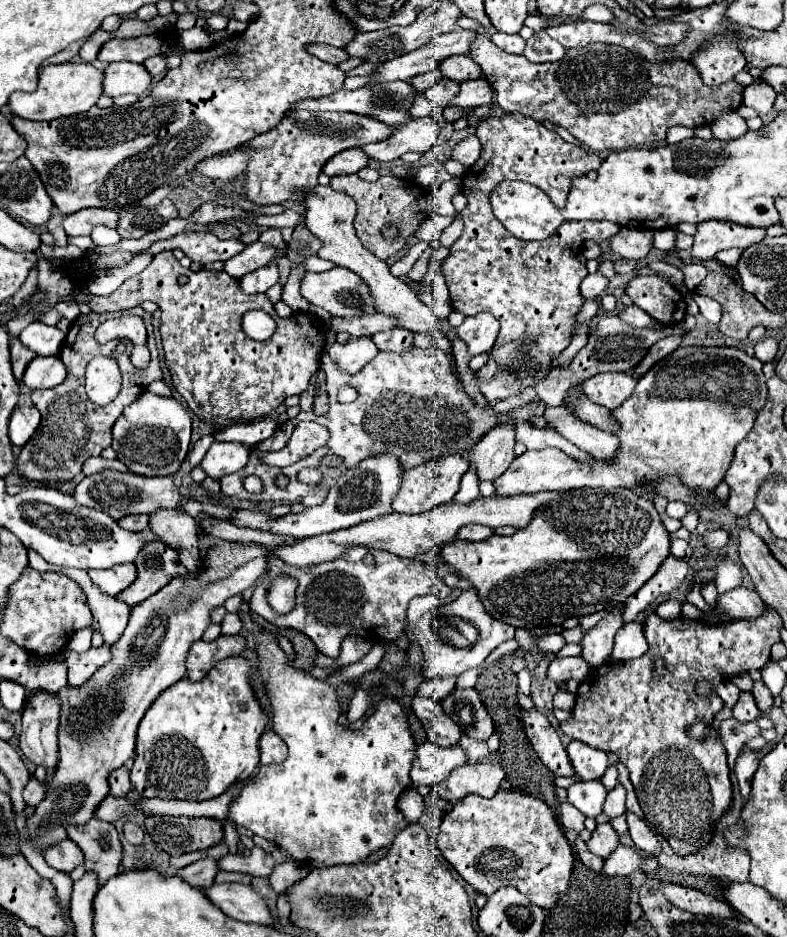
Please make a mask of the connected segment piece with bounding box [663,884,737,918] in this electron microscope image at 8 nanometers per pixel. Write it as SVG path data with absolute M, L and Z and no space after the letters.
M665 884L663 892L669 898L669 902L673 902L681 910L687 910L687 912L691 912L695 916L699 914L699 916L737 918L737 912L733 912L731 904L727 904L725 900L719 900L719 898L707 896L707 894L699 892L699 890L677 886L677 884Z

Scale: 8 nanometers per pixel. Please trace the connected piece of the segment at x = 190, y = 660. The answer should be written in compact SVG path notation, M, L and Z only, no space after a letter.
M221 634L219 638L205 642L205 640L195 640L189 648L187 656L187 678L191 682L199 682L205 678L205 674L221 660L229 656L239 656L245 650L245 640L241 636L225 636Z

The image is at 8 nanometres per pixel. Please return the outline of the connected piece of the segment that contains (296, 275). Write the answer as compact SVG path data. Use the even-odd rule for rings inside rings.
M293 264L291 276L289 276L289 280L287 280L287 284L283 286L283 292L281 292L281 302L285 302L295 314L297 312L309 312L309 306L311 306L299 292L299 282L301 282L303 276L305 276L305 270L301 270L299 264Z

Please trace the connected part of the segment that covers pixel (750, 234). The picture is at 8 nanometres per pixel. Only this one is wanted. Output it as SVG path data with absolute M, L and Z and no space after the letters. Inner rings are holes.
M709 220L697 226L695 244L691 252L693 252L693 258L697 260L711 260L719 250L725 250L725 248L745 250L747 246L761 242L765 236L767 234L761 228L747 228L747 226L735 226L729 222Z

